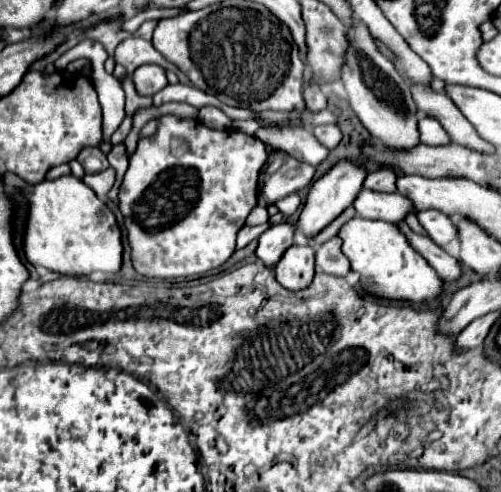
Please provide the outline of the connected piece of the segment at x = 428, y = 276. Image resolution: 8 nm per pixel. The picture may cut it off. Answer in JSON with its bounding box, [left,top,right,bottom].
[339,216,441,302]

